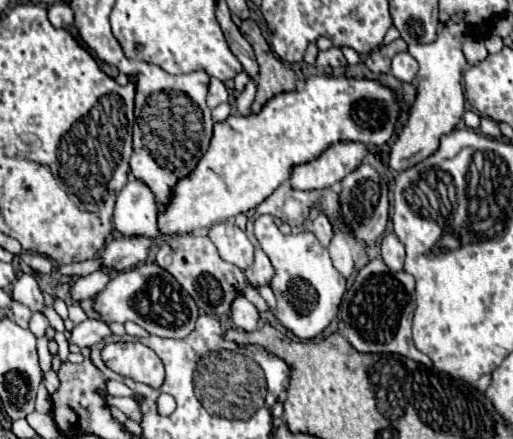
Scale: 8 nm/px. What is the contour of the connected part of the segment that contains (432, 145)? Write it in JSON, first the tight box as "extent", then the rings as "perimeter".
{"extent":[390,16,467,172],"perimeter":[[[454,16],[446,26],[440,28],[438,40],[432,44],[408,45],[408,54],[412,54],[418,64],[418,96],[410,110],[410,118],[402,128],[402,134],[396,138],[390,150],[390,168],[396,172],[404,172],[414,164],[426,160],[438,150],[440,138],[450,134],[464,114],[464,88],[462,88],[462,70],[467,69],[466,58],[462,52],[464,42],[464,24],[460,16]]]}

